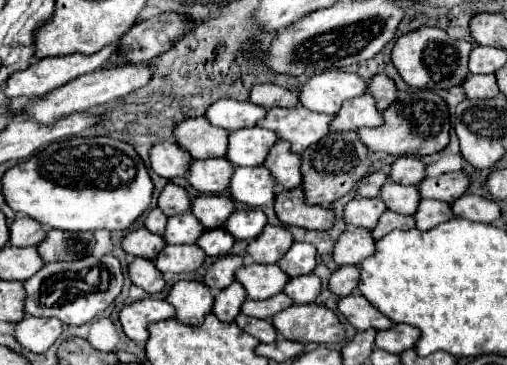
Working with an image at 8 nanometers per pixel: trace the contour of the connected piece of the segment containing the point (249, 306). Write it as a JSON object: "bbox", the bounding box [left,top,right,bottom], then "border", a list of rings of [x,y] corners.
{"bbox":[242,293,292,319],"border":[[[278,293],[276,297],[268,297],[264,301],[254,301],[254,299],[246,299],[242,303],[242,313],[256,317],[256,319],[272,319],[278,311],[286,309],[292,305],[292,299],[286,297],[284,293]]]}

